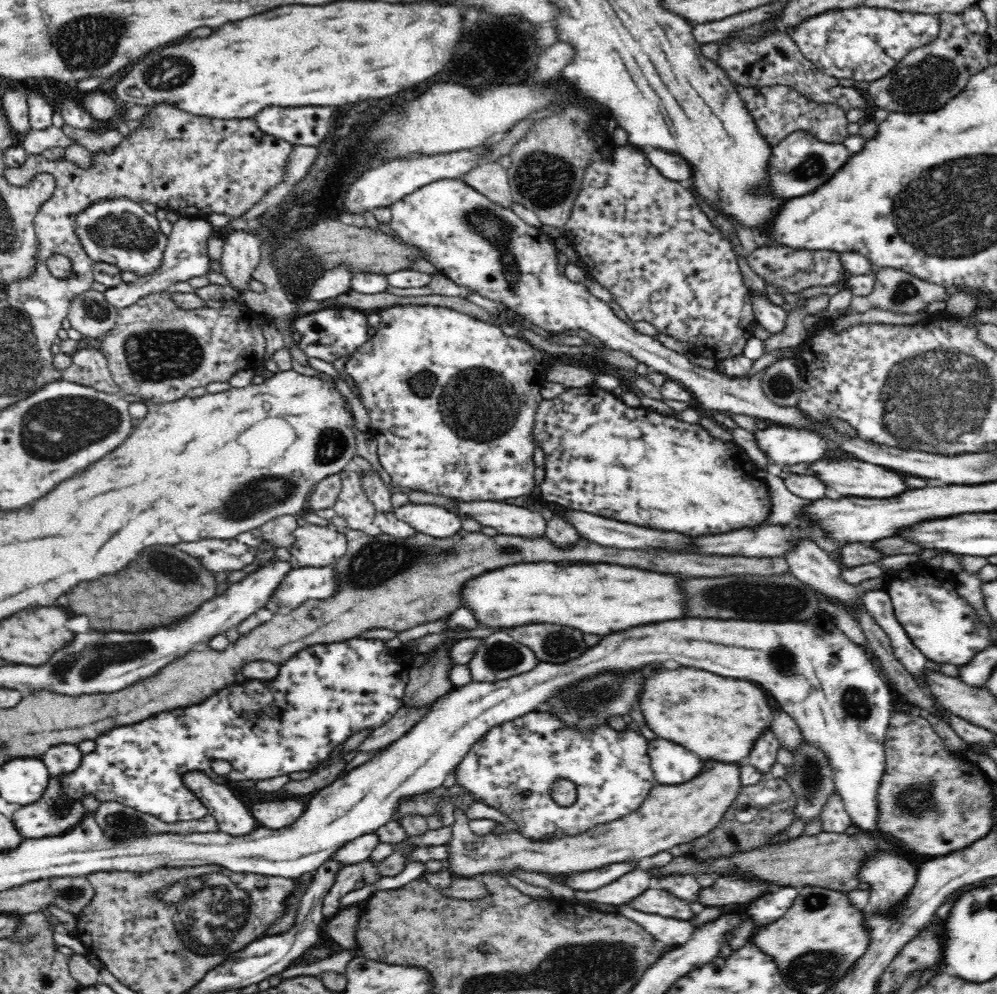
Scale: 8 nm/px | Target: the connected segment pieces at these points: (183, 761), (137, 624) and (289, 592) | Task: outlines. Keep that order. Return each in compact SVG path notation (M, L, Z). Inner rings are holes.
M354 637L339 643L333 644L318 644L292 656L289 660L279 665L279 673L272 680L247 679L243 684L235 683L226 688L220 689L216 694L209 696L200 704L188 705L184 708L169 709L166 712L158 712L155 715L149 716L146 720L139 723L124 725L118 728L112 728L110 732L106 732L104 736L96 738L95 751L84 756L82 764L74 772L68 775L60 775L60 781L64 785L65 796L67 800L64 803L69 803L71 800L80 800L83 795L93 794L99 801L116 801L124 806L134 807L144 814L149 814L166 824L176 824L176 822L188 822L188 820L200 820L209 812L207 808L198 800L186 787L183 785L183 772L191 770L200 770L206 772L206 775L214 779L217 783L228 784L229 782L239 780L253 780L255 783L260 780L270 780L270 778L278 778L278 776L288 776L292 772L306 772L317 768L321 762L330 758L338 746L342 746L348 738L352 738L354 734L362 732L362 730L376 730L384 723L388 722L394 714L403 706L403 695L405 686L408 684L409 674L412 669L420 668L420 666L428 665L431 662L433 653L439 650L439 646L432 648L426 654L418 652L406 651L403 652L399 648L390 648L382 638L365 638ZM215 760L226 760L232 766L230 772L226 775L218 775L212 764Z
M152 546L126 568L126 574L120 570L112 576L80 582L66 596L70 598L72 612L88 616L88 620L92 620L92 628L104 628L104 632L134 632L182 620L188 613L200 608L204 601L212 600L216 597L217 588L212 576L188 554L172 546Z
M332 565L324 568L297 566L282 578L282 582L264 607L273 615L285 613L296 610L306 601L332 597L334 592L336 572Z

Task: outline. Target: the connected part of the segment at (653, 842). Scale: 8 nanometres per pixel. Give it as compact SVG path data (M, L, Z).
M706 760L694 780L672 786L656 784L640 808L620 820L600 824L578 836L536 842L513 830L508 830L508 834L502 836L494 836L491 832L476 836L469 829L469 820L463 810L456 807L446 864L450 864L454 876L474 878L484 873L495 873L495 870L507 870L510 873L518 868L526 868L542 874L566 874L574 870L594 870L614 862L638 862L644 856L669 851L677 844L692 842L714 830L724 814L730 810L734 800L740 796L743 787L738 764Z

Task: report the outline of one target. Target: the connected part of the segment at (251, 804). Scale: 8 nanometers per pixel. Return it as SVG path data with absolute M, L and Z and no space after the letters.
M242 792L237 795L250 808L258 825L270 830L278 830L294 823L305 807L304 803L298 801L299 798L284 797L276 801L256 801L253 796L243 796Z

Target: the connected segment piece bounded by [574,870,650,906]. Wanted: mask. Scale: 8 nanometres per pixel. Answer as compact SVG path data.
M632 870L630 874L624 874L622 878L618 878L612 884L606 884L598 890L590 890L590 892L580 892L574 890L574 898L580 902L586 900L594 900L594 902L602 902L602 904L628 904L634 898L638 898L640 894L644 894L650 888L650 876L642 870Z

